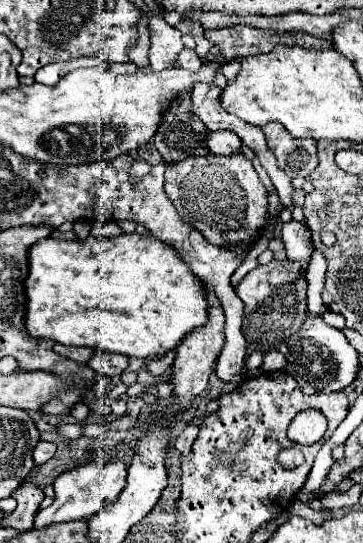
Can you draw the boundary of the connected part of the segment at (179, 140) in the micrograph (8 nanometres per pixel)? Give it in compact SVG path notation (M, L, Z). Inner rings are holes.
M190 94L180 98L178 104L168 114L164 114L164 122L154 136L154 146L166 164L184 160L188 156L208 156L204 144L208 130L196 116L192 120L188 114L190 106Z

